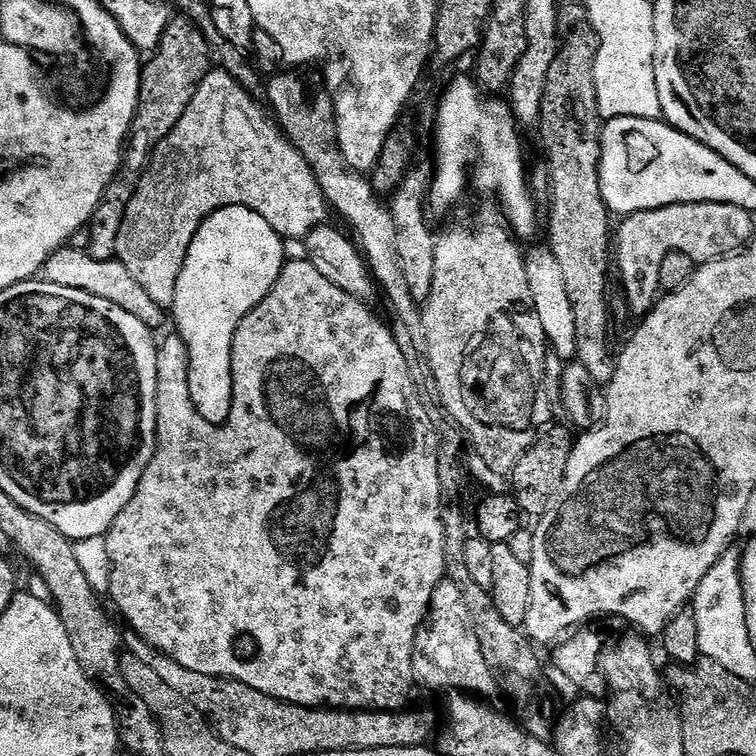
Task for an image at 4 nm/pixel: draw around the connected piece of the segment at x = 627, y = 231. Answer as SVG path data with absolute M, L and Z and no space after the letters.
M710 202L675 204L623 217L620 229L614 232L614 272L620 275L620 288L629 310L636 318L652 311L658 299L660 266L671 252L681 252L697 265L722 260L741 251L753 239L752 220L753 213L738 206Z

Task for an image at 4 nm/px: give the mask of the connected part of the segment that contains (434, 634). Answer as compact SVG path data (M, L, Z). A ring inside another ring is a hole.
M447 578L434 590L427 615L416 631L412 674L417 685L425 684L428 688L457 688L460 694L497 691L496 679L478 650L478 638L474 638L474 630L466 618L460 585Z

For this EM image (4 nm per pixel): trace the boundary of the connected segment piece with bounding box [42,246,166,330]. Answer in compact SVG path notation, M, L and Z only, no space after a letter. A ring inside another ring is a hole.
M65 246L54 254L50 254L50 258L46 258L42 269L43 276L46 283L53 284L53 286L48 285L53 289L67 290L69 293L85 292L96 300L105 300L105 305L121 308L126 314L147 324L149 329L156 330L156 327L163 322L164 316L166 320L165 309L159 308L142 290L142 286L134 282L130 270L126 270L126 266L122 266L115 259L94 260L88 256L87 252L75 252L71 246Z

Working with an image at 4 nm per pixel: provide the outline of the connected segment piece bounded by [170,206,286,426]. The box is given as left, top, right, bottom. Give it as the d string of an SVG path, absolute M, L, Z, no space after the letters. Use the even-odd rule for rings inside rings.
M230 206L218 210L214 214L210 214L202 222L202 226L198 230L198 234L194 234L194 238L188 247L188 253L184 259L182 270L178 274L178 286L174 294L174 302L170 309L170 316L176 319L175 331L178 333L180 340L184 343L188 351L188 389L190 390L190 398L192 405L195 406L196 412L208 424L222 425L227 424L230 414L232 413L232 339L238 330L238 326L251 312L258 307L266 298L268 291L276 285L276 279L280 276L280 271L285 266L286 255L284 256L285 241L270 226L270 222L266 222L266 218L262 218L254 210L243 208L242 206Z

